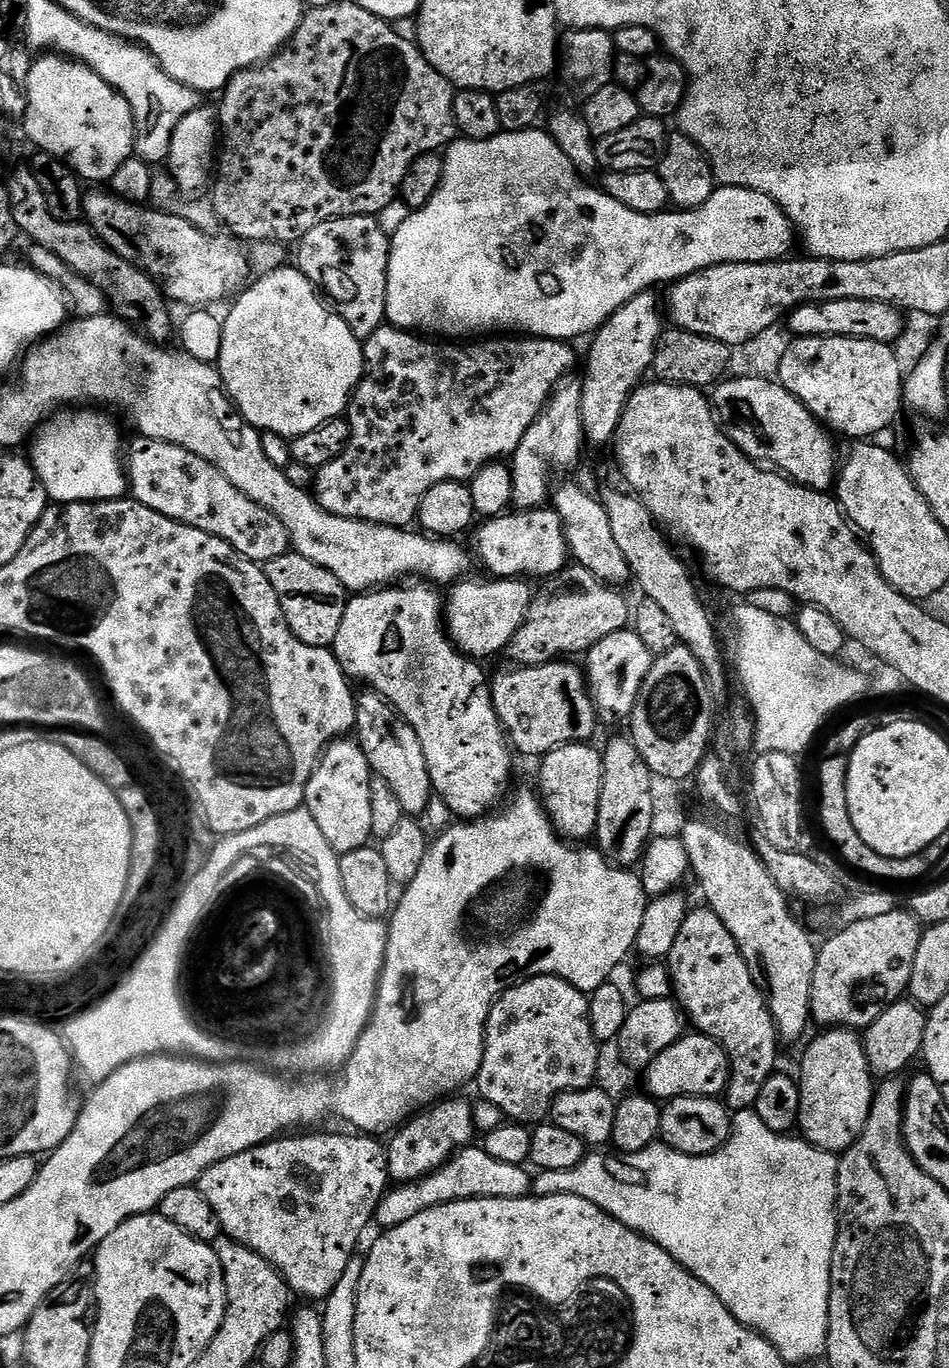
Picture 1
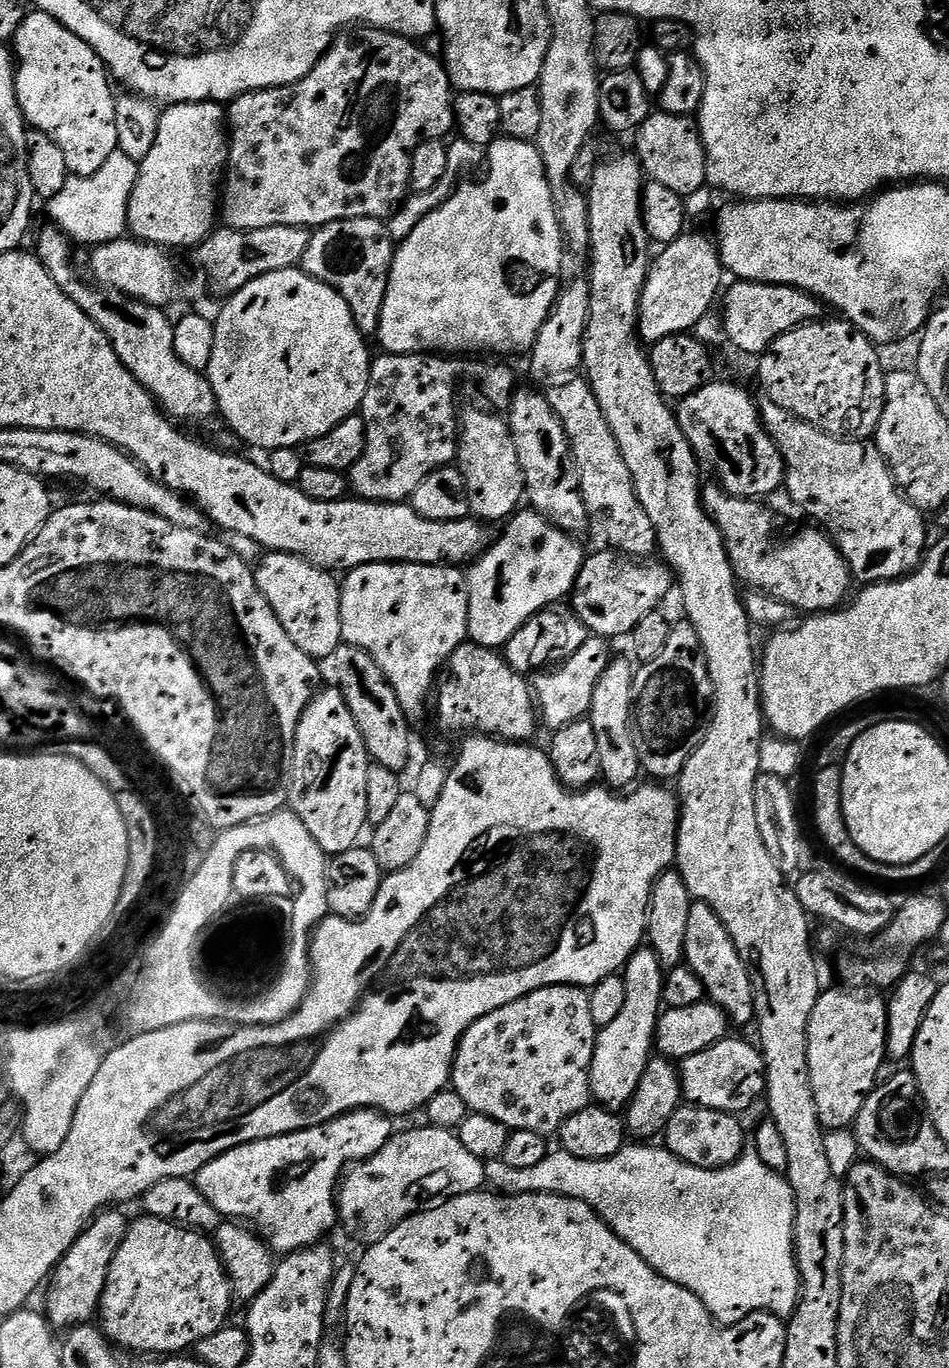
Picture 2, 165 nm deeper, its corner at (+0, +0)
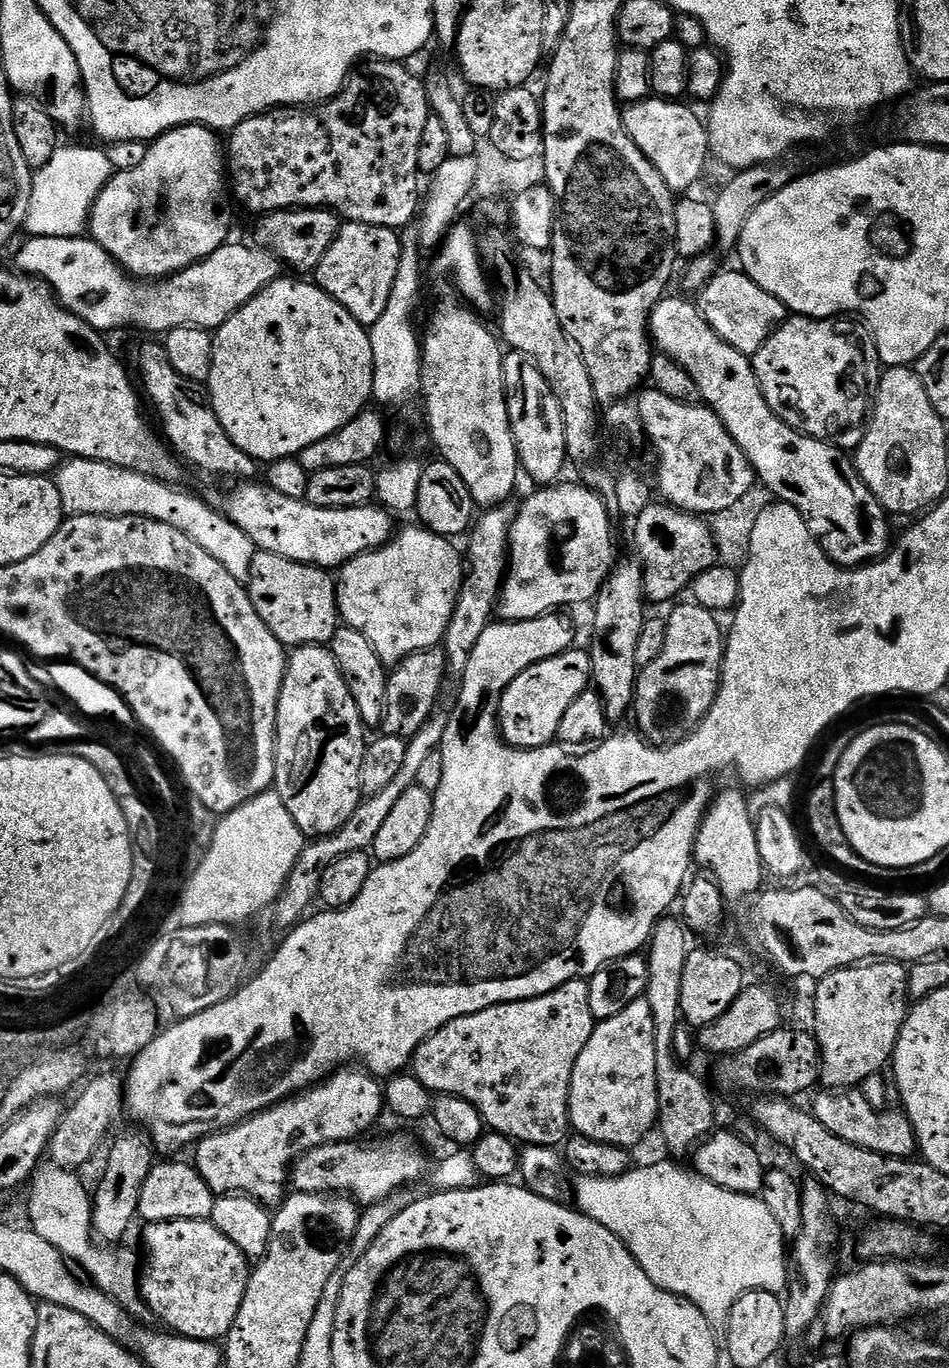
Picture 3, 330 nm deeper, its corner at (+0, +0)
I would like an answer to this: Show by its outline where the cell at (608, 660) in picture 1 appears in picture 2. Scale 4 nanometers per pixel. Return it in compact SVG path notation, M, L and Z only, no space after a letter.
M589 635L588 640L582 642L578 650L574 650L569 660L553 667L547 674L535 677L537 680L534 680L534 695L538 705L538 716L543 723L545 720L549 724L549 729L565 728L570 722L587 717L594 702L594 688L598 686L598 680L602 678L602 674L606 674L609 664L614 659L614 653L608 644L611 643L603 636Z

